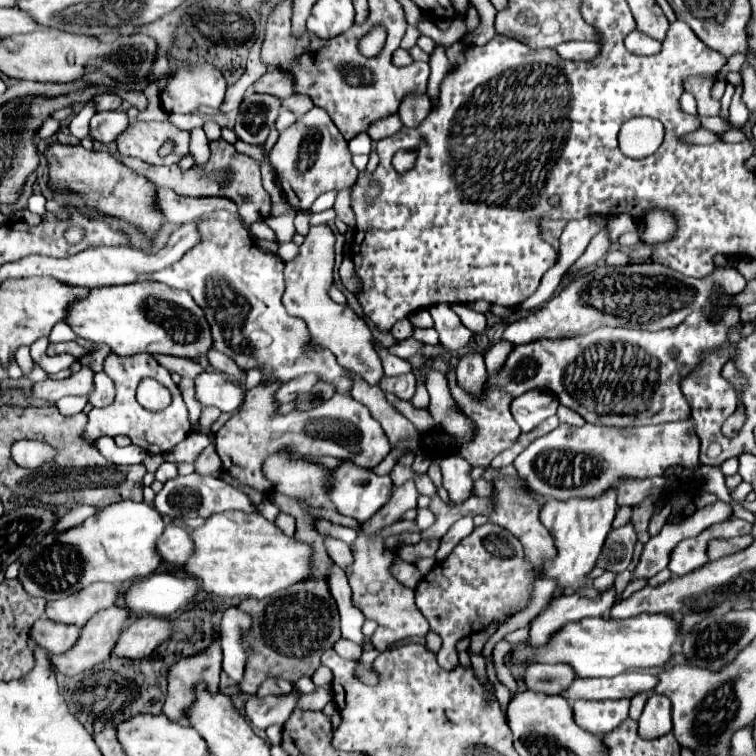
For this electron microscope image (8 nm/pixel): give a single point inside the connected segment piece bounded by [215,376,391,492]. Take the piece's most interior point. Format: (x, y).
(256, 430)

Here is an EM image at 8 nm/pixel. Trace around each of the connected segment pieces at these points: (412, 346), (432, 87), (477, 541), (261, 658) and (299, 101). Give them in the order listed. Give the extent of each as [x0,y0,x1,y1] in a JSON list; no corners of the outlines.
[[389,338,423,360],[427,44,451,104],[415,522,531,670],[239,494,341,696],[283,94,313,116]]

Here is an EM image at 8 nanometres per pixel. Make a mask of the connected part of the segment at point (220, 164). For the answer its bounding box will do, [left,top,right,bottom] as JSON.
[121,138,271,224]

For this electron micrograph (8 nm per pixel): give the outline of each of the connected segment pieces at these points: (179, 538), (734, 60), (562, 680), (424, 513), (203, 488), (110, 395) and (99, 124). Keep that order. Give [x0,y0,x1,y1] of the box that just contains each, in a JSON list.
[[157,524,193,566],[721,54,745,78],[525,666,575,694],[415,508,435,530],[153,472,259,518],[91,372,115,408],[89,112,129,144]]

